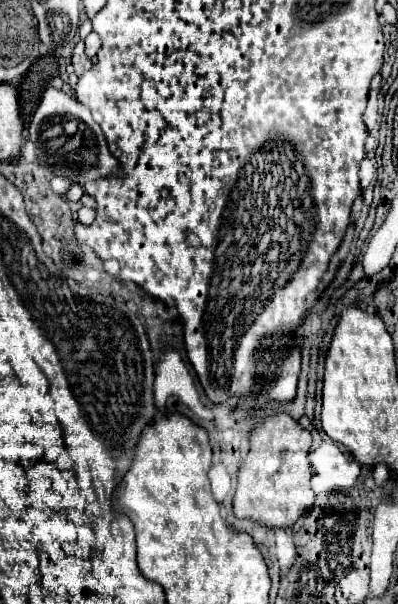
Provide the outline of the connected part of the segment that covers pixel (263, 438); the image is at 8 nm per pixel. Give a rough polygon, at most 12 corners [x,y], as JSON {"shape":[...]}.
{"shape":[[262,419],[234,515],[288,529],[314,505],[310,431]]}

